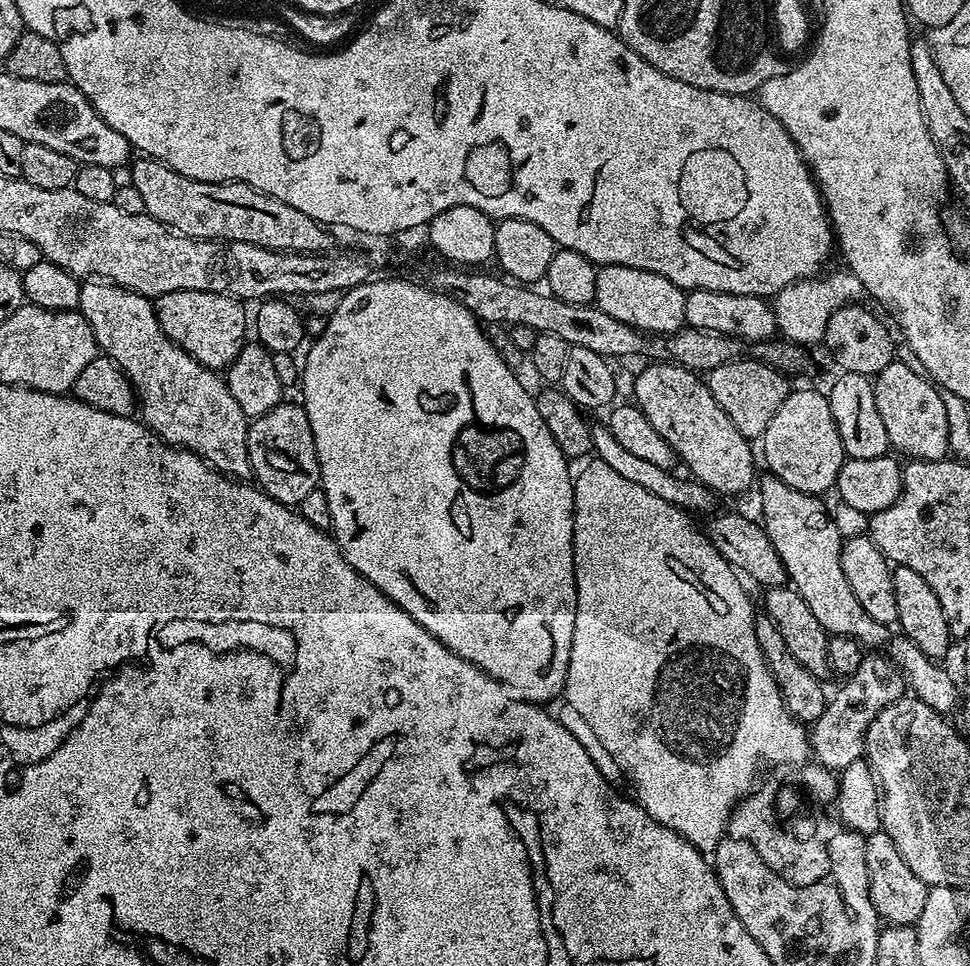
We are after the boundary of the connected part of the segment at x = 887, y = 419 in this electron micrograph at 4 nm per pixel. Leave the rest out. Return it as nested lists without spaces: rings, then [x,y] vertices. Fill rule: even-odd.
[[[900,358],[893,360],[890,366],[886,366],[886,370],[879,372],[872,380],[874,403],[878,405],[878,414],[882,417],[882,423],[886,425],[886,438],[889,445],[908,460],[943,460],[949,455],[950,434],[945,397],[941,389],[933,384],[923,371],[917,370],[911,363],[903,364],[902,360]]]

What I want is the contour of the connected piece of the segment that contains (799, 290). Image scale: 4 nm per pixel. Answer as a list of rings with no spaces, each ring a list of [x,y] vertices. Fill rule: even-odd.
[[[846,268],[834,270],[828,276],[808,277],[784,287],[773,297],[772,305],[775,314],[777,331],[785,340],[801,346],[818,344],[824,339],[826,324],[830,314],[846,304],[859,303],[867,297],[867,292]]]

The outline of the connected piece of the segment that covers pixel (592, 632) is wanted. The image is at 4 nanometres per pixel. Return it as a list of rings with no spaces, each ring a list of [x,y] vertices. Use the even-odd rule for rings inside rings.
[[[592,458],[587,461],[585,466],[574,480],[576,489],[576,510],[572,513],[574,518],[574,538],[572,539],[572,549],[574,550],[574,566],[576,567],[576,617],[574,618],[574,638],[570,642],[570,666],[566,670],[566,682],[562,693],[563,699],[567,704],[578,710],[582,714],[583,721],[594,730],[595,737],[602,742],[603,747],[614,762],[620,768],[620,775],[626,781],[632,783],[631,795],[637,804],[646,810],[646,814],[650,814],[650,818],[654,818],[662,826],[666,826],[670,830],[674,830],[682,838],[686,838],[686,842],[690,842],[700,852],[711,854],[720,844],[720,839],[725,839],[728,830],[728,820],[732,817],[732,809],[740,803],[741,799],[752,791],[757,783],[756,775],[760,772],[763,764],[772,763],[772,766],[791,766],[797,762],[804,762],[809,759],[809,729],[801,724],[799,720],[795,720],[784,708],[784,699],[780,696],[778,686],[774,682],[774,678],[770,674],[770,670],[764,661],[762,650],[758,646],[758,638],[756,637],[756,626],[754,623],[753,613],[748,613],[748,592],[743,588],[741,577],[736,569],[732,568],[726,562],[726,558],[722,558],[722,554],[718,554],[718,550],[714,550],[714,546],[709,542],[707,535],[703,531],[700,532],[692,525],[693,517],[685,512],[682,508],[676,508],[670,502],[666,502],[662,498],[658,498],[658,494],[650,494],[646,490],[642,490],[642,486],[638,486],[635,482],[629,482],[626,478],[621,478],[611,466],[606,466],[606,462]]]

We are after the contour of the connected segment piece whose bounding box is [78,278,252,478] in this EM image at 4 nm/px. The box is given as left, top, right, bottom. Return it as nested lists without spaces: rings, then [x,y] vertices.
[[[88,278],[80,286],[78,311],[86,318],[96,339],[97,349],[103,355],[109,356],[132,384],[132,391],[138,401],[139,419],[155,436],[173,448],[201,456],[207,464],[211,464],[216,471],[223,472],[229,478],[252,476],[252,467],[248,465],[249,418],[244,416],[238,402],[230,394],[225,377],[219,371],[199,364],[165,334],[156,317],[153,301],[149,297],[131,292],[129,288],[119,288],[117,284]]]

